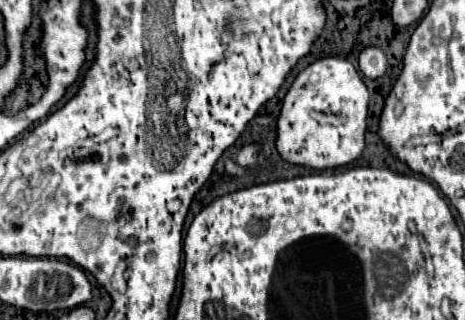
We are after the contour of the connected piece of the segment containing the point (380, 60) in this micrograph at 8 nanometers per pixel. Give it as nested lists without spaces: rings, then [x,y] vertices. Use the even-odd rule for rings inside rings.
[[[376,46],[363,49],[359,55],[358,62],[360,72],[369,79],[375,80],[386,74],[388,66],[386,55]]]

